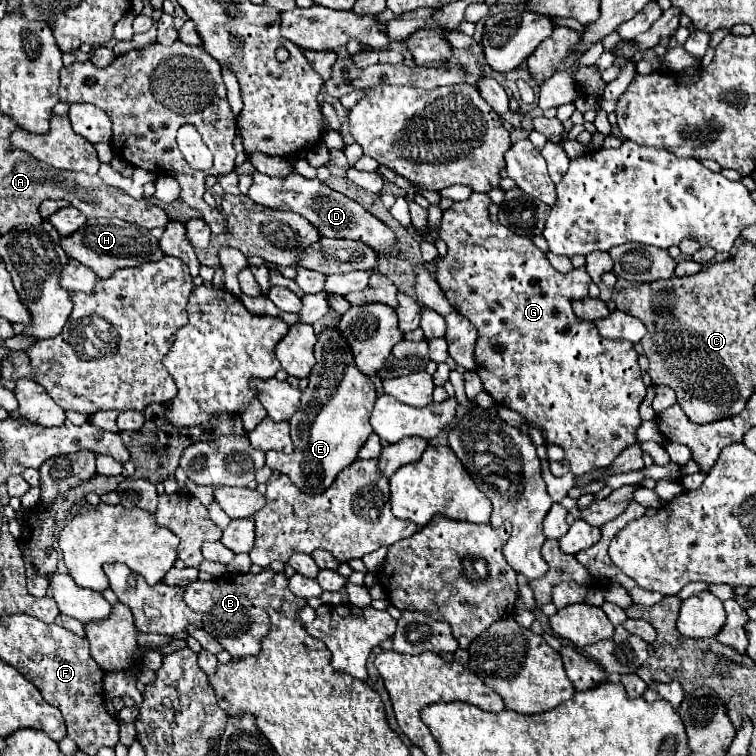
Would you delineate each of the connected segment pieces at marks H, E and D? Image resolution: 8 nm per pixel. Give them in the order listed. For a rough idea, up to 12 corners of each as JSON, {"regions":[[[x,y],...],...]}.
{"regions":[[[88,220],[62,238],[100,278],[164,256],[150,230]],[[338,324],[266,466],[318,494],[372,434],[378,396]],[[254,169],[248,196],[292,210],[326,238],[394,252],[392,230],[358,202],[300,174]]]}

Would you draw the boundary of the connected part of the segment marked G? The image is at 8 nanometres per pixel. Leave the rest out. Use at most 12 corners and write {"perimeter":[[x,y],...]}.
{"perimeter":[[444,212],[436,282],[478,330],[496,404],[576,476],[636,442],[638,354],[576,318],[554,270],[490,220]]}

